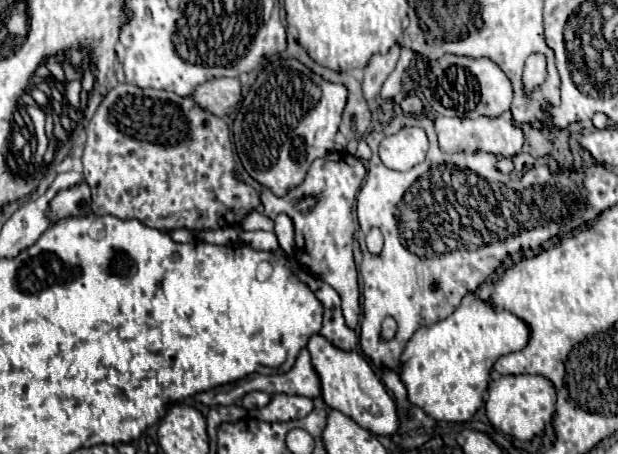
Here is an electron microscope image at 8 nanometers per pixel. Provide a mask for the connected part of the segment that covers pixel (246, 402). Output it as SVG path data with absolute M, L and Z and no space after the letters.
M249 392L241 402L243 402L243 406L245 406L247 410L253 410L253 408L263 408L263 406L267 406L269 400L271 400L271 396L265 394L265 392Z

